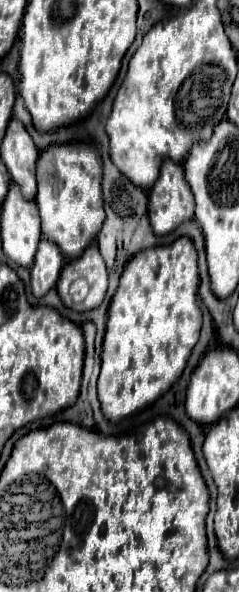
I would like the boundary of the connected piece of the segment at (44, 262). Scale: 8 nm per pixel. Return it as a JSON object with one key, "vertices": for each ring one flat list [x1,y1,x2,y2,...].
{"vertices":[[46,238,40,240,34,266,30,270,32,274,32,294,36,298,42,298,48,290,52,290,58,282,58,274,64,266,64,256,60,254,58,246,48,242]]}

